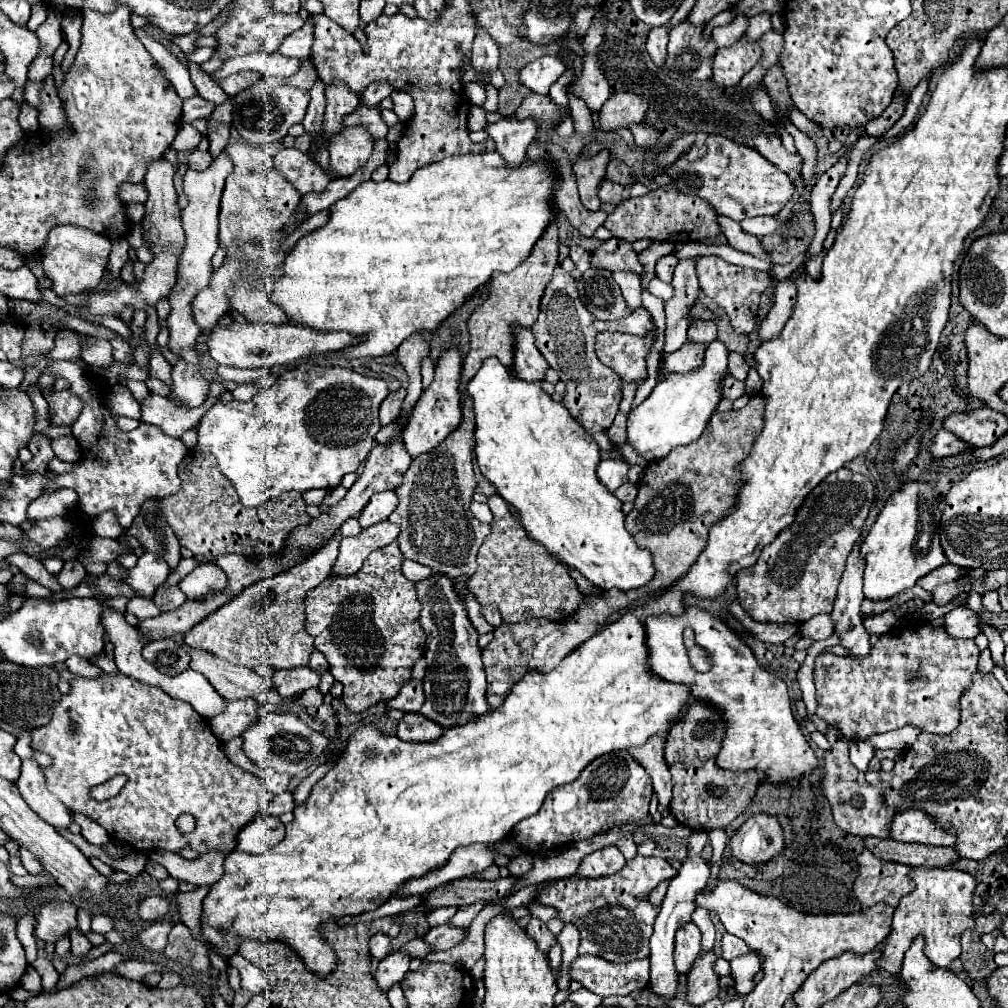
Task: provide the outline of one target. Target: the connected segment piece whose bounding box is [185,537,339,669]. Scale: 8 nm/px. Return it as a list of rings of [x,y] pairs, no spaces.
[[[333,537],[319,551],[309,555],[297,567],[283,571],[275,577],[261,579],[245,587],[231,603],[219,607],[207,619],[199,621],[187,635],[185,643],[191,647],[207,649],[229,663],[243,667],[257,667],[269,663],[277,669],[291,669],[309,663],[309,653],[313,651],[311,637],[305,631],[305,595],[315,589],[323,579],[329,577],[331,563],[335,563],[339,551],[339,539]]]

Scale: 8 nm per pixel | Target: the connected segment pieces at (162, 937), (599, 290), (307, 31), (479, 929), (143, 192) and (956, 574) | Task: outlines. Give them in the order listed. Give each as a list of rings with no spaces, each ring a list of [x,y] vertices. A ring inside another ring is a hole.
[[[157,921],[153,925],[149,925],[145,931],[139,933],[139,943],[143,949],[151,951],[151,953],[161,953],[167,945],[167,935],[171,931],[171,923],[167,921]]]
[[[589,269],[583,273],[583,277],[577,279],[577,291],[587,311],[601,321],[621,319],[631,313],[619,285],[607,269]]]
[[[309,19],[309,21],[305,21],[305,25],[299,31],[287,35],[277,51],[285,57],[307,59],[311,55],[311,39],[313,39],[313,27],[311,27],[311,19]]]
[[[500,904],[489,905],[483,907],[483,911],[473,919],[467,937],[463,939],[463,943],[451,947],[449,951],[439,951],[439,953],[429,953],[427,957],[423,957],[421,961],[447,961],[459,969],[471,971],[471,967],[481,959],[483,955],[483,927],[487,923],[487,919],[491,919],[491,915],[497,915],[499,911],[505,911],[504,906]]]
[[[121,183],[119,191],[117,191],[117,197],[125,203],[145,204],[147,201],[147,189],[145,189],[143,183]]]
[[[947,563],[947,565],[943,565],[943,567],[939,567],[939,569],[927,573],[917,585],[923,587],[923,589],[927,589],[927,591],[933,591],[935,587],[939,587],[939,585],[943,585],[943,583],[957,581],[961,575],[963,575],[963,571],[961,571],[959,567]]]

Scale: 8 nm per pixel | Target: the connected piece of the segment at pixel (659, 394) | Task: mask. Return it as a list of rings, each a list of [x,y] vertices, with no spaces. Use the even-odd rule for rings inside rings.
[[[715,339],[707,345],[705,365],[691,371],[691,375],[671,373],[669,379],[655,385],[651,395],[629,413],[627,419],[627,443],[637,455],[647,461],[663,459],[673,447],[693,443],[703,433],[707,419],[715,411],[721,393],[719,381],[727,375],[727,347]]]

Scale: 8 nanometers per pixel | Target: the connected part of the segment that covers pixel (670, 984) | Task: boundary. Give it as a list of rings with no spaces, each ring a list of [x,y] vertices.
[[[695,831],[689,837],[689,859],[681,865],[679,873],[675,879],[671,879],[667,895],[663,899],[661,911],[655,919],[655,931],[651,935],[651,991],[663,997],[673,997],[677,991],[677,969],[673,965],[673,939],[675,939],[675,931],[683,925],[691,921],[691,913],[695,911],[695,895],[697,891],[701,891],[707,885],[709,879],[709,867],[705,865],[701,851],[707,843],[707,833],[705,831]]]

